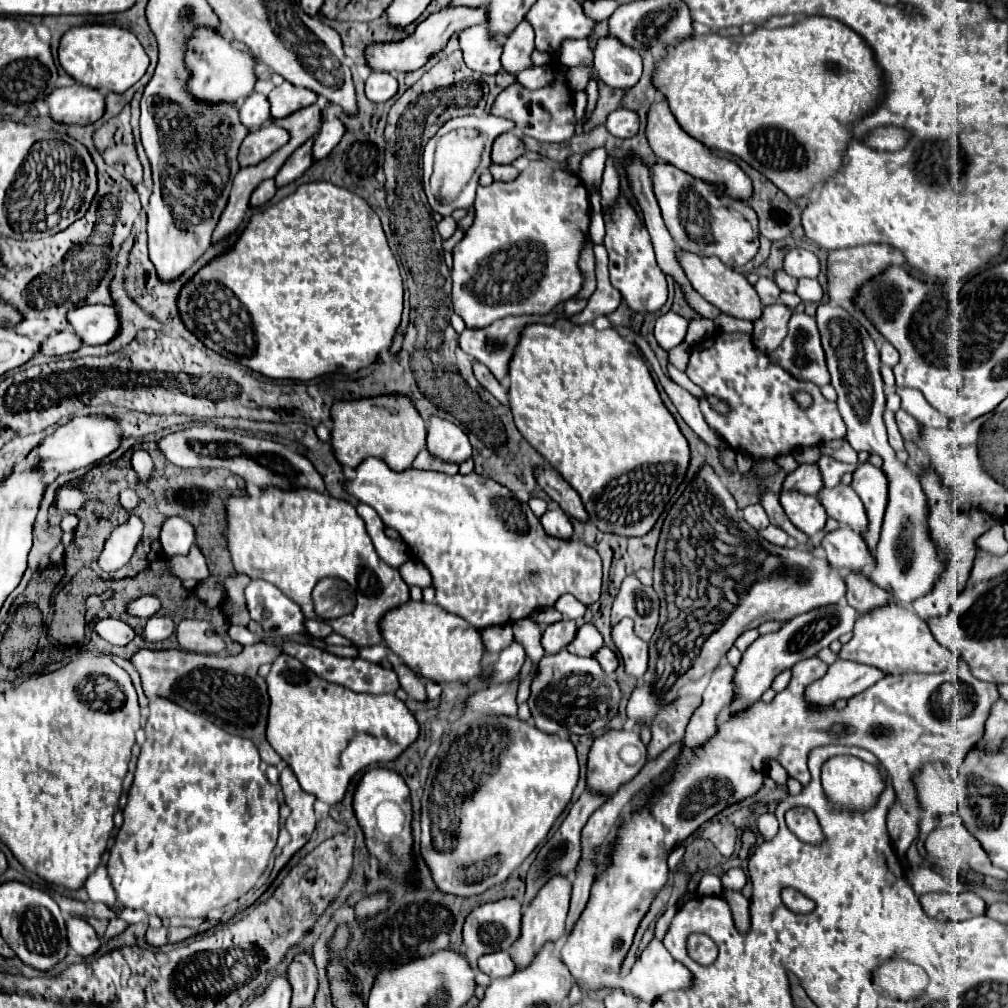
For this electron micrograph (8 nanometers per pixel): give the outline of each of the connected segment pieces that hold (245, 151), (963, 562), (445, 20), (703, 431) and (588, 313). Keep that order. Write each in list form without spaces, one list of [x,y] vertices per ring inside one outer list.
[[[270,122],[260,126],[258,130],[252,130],[242,142],[242,148],[238,154],[240,166],[244,168],[244,166],[252,166],[252,164],[262,162],[272,152],[282,148],[288,140],[290,140],[288,130],[284,130],[276,124],[270,124]]]
[[[926,470],[922,474],[922,488],[928,498],[928,528],[930,528],[932,542],[938,546],[940,550],[938,554],[944,554],[944,558],[948,560],[948,568],[938,574],[938,582],[934,584],[936,588],[932,588],[926,596],[916,598],[912,602],[912,608],[924,620],[928,620],[932,618],[932,614],[944,614],[944,610],[948,610],[950,606],[952,596],[966,586],[966,580],[968,580],[968,574],[972,570],[972,562],[976,556],[974,540],[994,524],[994,518],[988,518],[988,514],[980,514],[980,510],[972,510],[972,514],[960,514],[952,510],[952,506],[948,506],[948,490],[940,486],[940,480],[936,478],[934,470]]]
[[[446,6],[440,12],[428,16],[426,20],[422,20],[414,34],[398,40],[398,42],[372,42],[366,46],[364,50],[364,58],[368,68],[372,70],[382,70],[382,72],[414,72],[418,68],[422,68],[434,54],[438,54],[450,40],[450,36],[458,30],[462,30],[464,26],[472,26],[472,24],[480,24],[488,20],[488,12],[486,8],[470,8],[470,6]]]
[[[660,372],[660,382],[664,386],[664,390],[668,392],[670,400],[674,402],[674,406],[678,408],[680,416],[684,418],[684,422],[708,444],[708,446],[714,446],[714,448],[728,448],[726,444],[720,442],[720,438],[708,428],[708,424],[704,422],[704,416],[700,414],[700,408],[698,408],[698,398],[694,398],[690,392],[686,392],[682,386],[678,386],[676,382],[672,382],[668,376],[664,376]]]
[[[594,244],[592,250],[594,250],[594,258],[596,258],[596,290],[588,298],[586,308],[580,314],[572,316],[572,320],[578,324],[586,324],[586,322],[592,322],[600,314],[614,312],[622,300],[620,292],[610,284],[610,278],[608,278],[608,268],[606,268],[608,254],[606,254],[604,244]]]

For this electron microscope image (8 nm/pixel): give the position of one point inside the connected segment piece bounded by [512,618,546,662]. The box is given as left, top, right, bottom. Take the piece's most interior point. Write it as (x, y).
(529, 632)

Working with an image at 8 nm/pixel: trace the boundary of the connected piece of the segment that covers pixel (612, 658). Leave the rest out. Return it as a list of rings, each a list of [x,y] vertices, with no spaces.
[[[602,648],[602,650],[596,654],[596,660],[600,662],[600,666],[604,668],[606,674],[614,674],[616,668],[618,668],[618,656],[616,656],[610,648]]]

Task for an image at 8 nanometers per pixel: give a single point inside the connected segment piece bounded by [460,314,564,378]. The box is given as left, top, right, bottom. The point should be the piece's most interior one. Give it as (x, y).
(492, 346)

